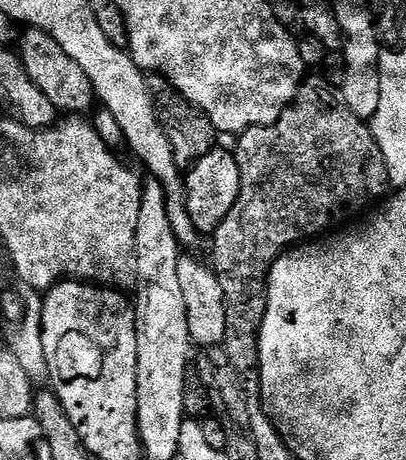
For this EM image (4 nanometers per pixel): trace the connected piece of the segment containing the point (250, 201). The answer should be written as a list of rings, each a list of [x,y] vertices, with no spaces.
[[[303,78],[296,97],[283,109],[282,116],[274,124],[250,127],[237,136],[238,147],[235,146],[233,152],[240,169],[240,193],[228,217],[224,217],[212,233],[212,270],[224,293],[224,350],[235,372],[242,377],[253,376],[258,370],[258,332],[262,329],[266,312],[266,281],[270,278],[275,259],[295,245],[305,244],[339,225],[349,224],[371,206],[369,203],[373,199],[381,200],[390,187],[384,153],[380,153],[380,145],[376,145],[371,124],[356,117],[356,113],[342,102],[341,94],[325,78],[310,78]]]

